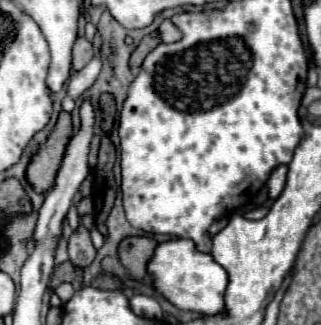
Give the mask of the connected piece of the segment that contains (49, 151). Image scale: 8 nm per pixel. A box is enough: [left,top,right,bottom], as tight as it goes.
[26,110,72,192]

